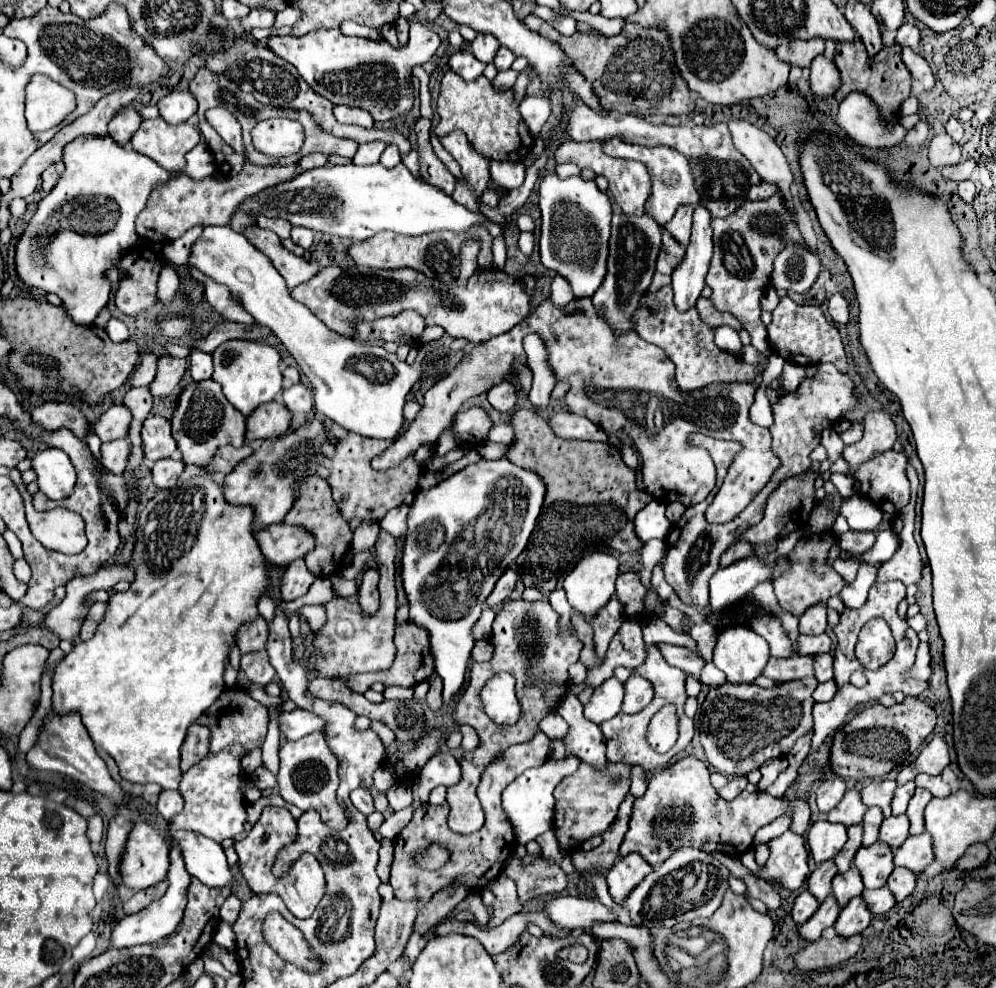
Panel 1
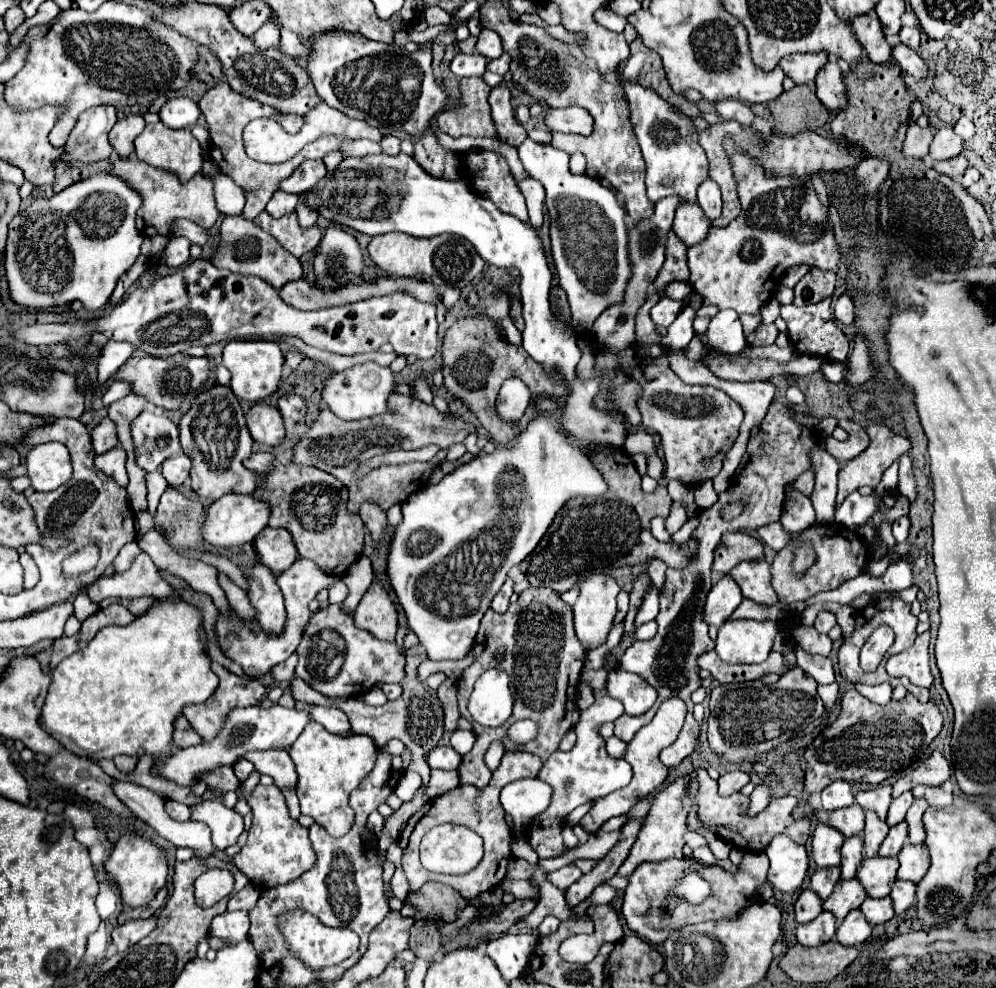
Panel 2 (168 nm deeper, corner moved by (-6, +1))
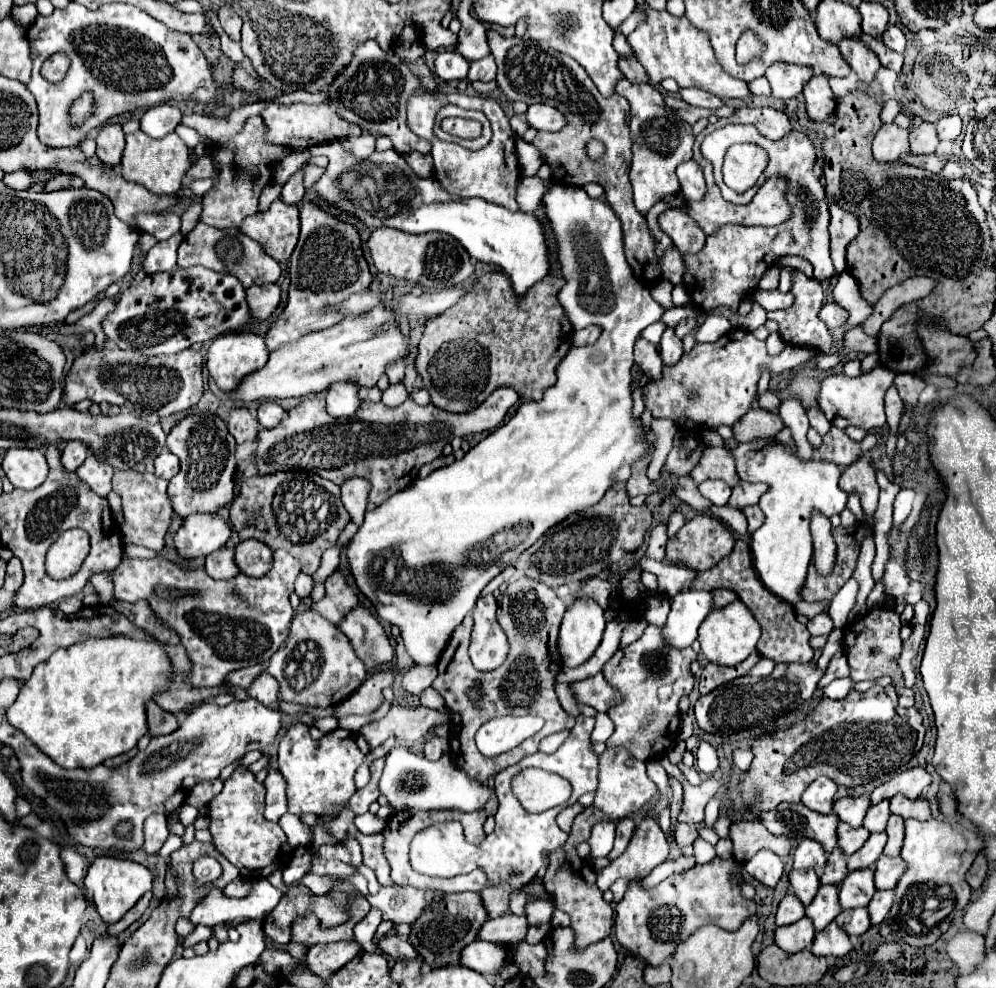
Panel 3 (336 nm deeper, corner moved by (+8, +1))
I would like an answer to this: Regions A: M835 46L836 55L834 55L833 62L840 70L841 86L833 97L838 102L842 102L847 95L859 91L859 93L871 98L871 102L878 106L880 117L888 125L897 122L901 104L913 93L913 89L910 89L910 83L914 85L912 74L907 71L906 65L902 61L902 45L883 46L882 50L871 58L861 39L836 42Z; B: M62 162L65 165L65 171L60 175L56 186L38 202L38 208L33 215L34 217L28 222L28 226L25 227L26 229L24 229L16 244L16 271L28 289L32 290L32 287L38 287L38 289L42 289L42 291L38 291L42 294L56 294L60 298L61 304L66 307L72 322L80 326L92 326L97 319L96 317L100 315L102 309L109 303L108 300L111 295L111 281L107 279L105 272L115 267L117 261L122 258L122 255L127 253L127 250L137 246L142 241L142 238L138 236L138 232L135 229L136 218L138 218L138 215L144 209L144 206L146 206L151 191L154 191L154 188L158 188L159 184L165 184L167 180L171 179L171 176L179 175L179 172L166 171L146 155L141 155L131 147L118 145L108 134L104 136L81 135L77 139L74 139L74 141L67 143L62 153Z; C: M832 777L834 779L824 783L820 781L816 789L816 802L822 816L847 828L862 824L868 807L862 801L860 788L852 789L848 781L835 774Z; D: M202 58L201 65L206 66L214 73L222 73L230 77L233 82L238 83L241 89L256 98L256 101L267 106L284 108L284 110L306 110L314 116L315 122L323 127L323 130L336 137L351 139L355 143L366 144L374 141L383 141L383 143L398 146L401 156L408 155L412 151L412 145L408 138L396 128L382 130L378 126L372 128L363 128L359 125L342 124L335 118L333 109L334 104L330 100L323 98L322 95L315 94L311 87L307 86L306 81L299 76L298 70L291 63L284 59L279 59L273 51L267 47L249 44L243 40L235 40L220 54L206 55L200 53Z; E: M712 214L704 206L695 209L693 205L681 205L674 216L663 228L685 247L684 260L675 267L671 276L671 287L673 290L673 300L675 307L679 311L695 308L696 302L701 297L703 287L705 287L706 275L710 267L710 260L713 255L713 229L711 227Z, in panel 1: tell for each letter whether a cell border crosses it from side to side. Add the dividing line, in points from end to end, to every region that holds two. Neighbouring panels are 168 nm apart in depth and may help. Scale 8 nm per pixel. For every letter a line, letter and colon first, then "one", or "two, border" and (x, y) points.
A: one
B: one
C: two, border (848, 786), (839, 801), (824, 815)
D: one
E: two, border (695, 209), (692, 213), (690, 236), (685, 247)

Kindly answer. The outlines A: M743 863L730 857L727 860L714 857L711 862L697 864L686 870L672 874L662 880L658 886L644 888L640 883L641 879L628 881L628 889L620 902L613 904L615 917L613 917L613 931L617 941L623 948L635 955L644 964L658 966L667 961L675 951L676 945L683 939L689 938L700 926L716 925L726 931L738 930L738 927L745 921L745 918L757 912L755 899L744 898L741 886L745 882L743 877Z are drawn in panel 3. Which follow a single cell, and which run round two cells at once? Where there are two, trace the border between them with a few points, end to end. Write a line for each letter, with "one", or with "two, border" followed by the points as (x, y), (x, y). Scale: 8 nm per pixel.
A: one

